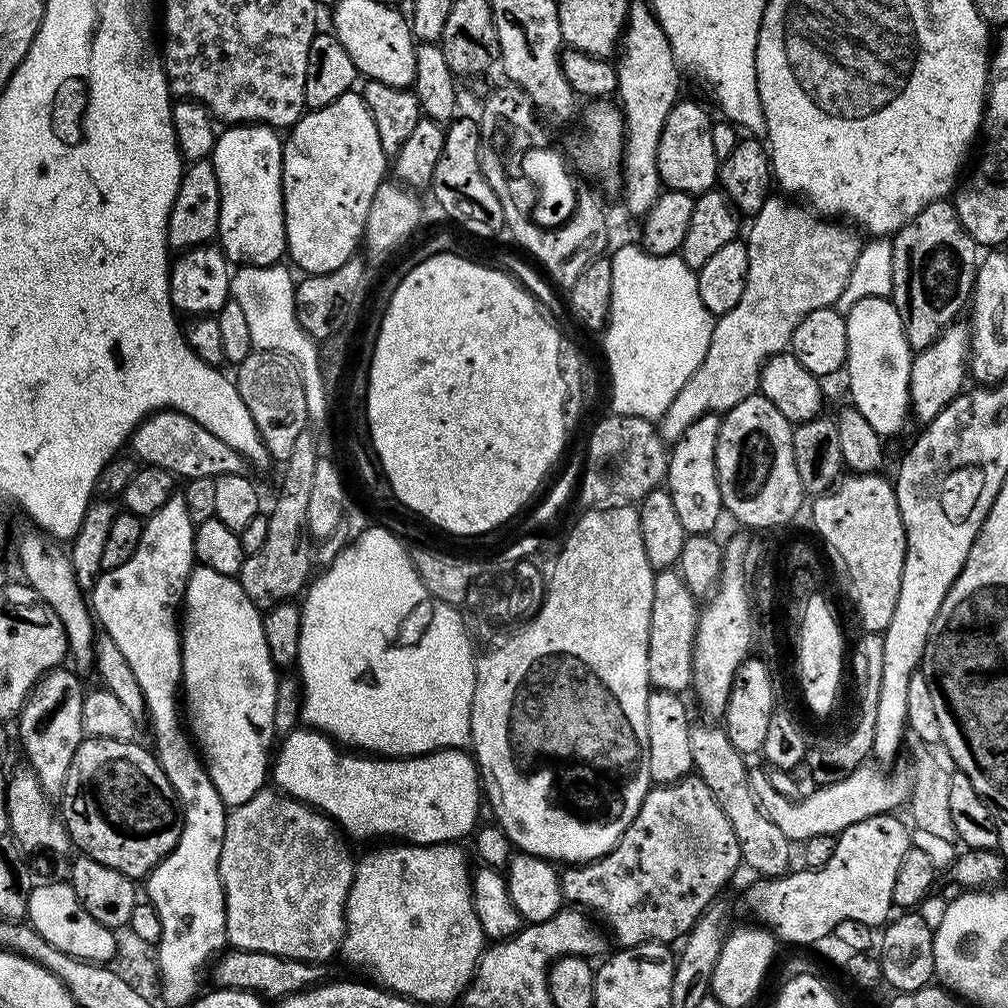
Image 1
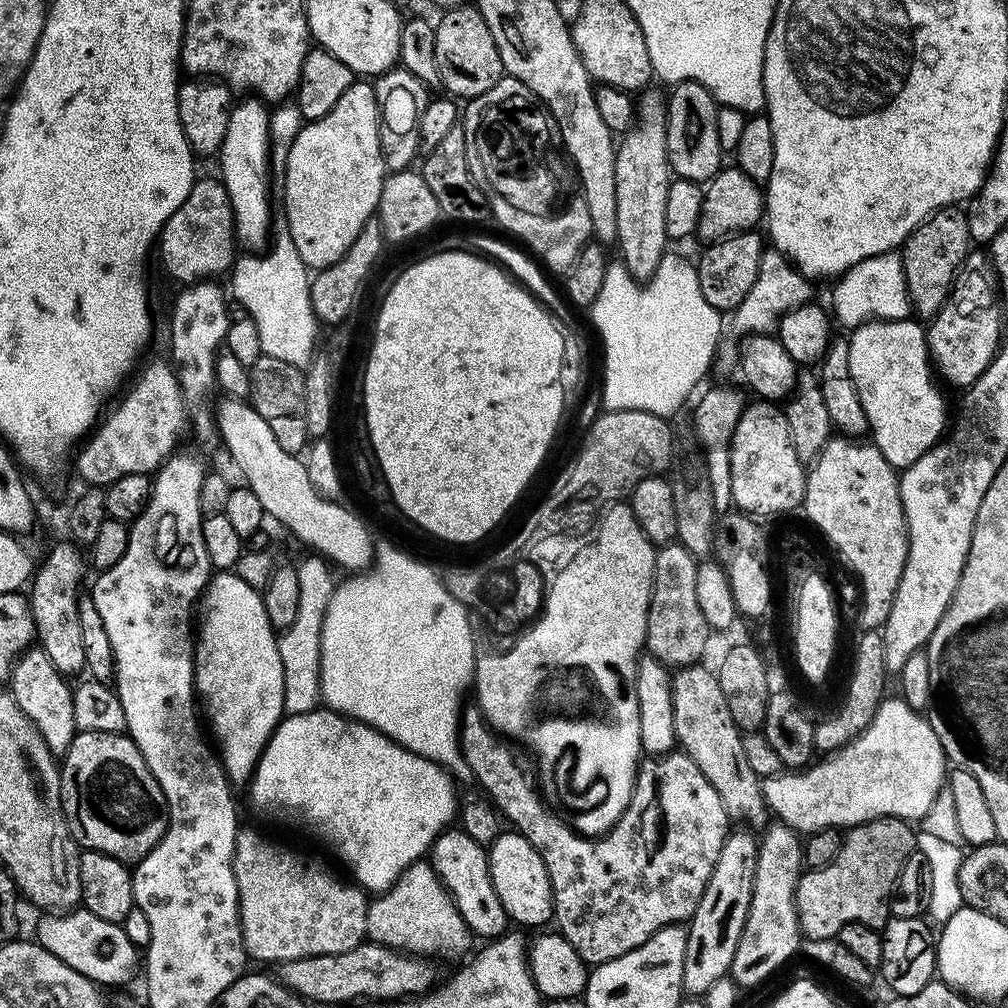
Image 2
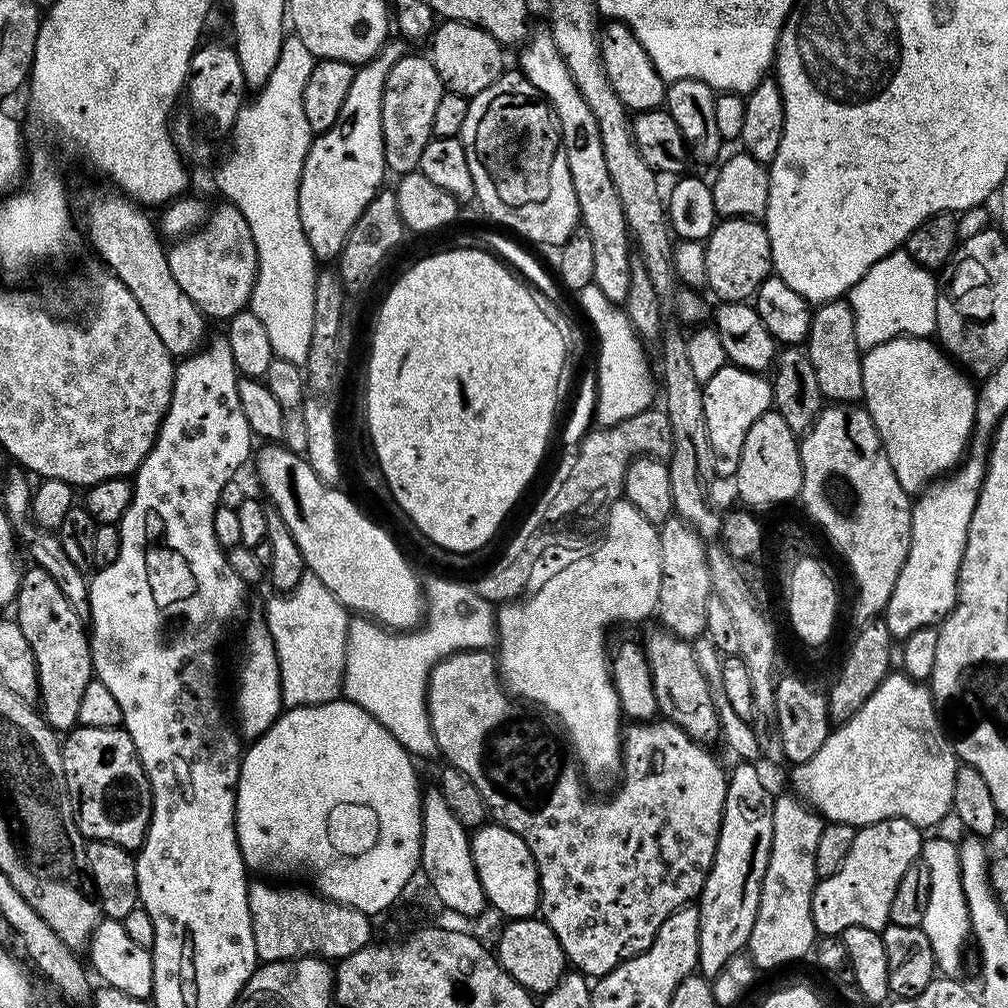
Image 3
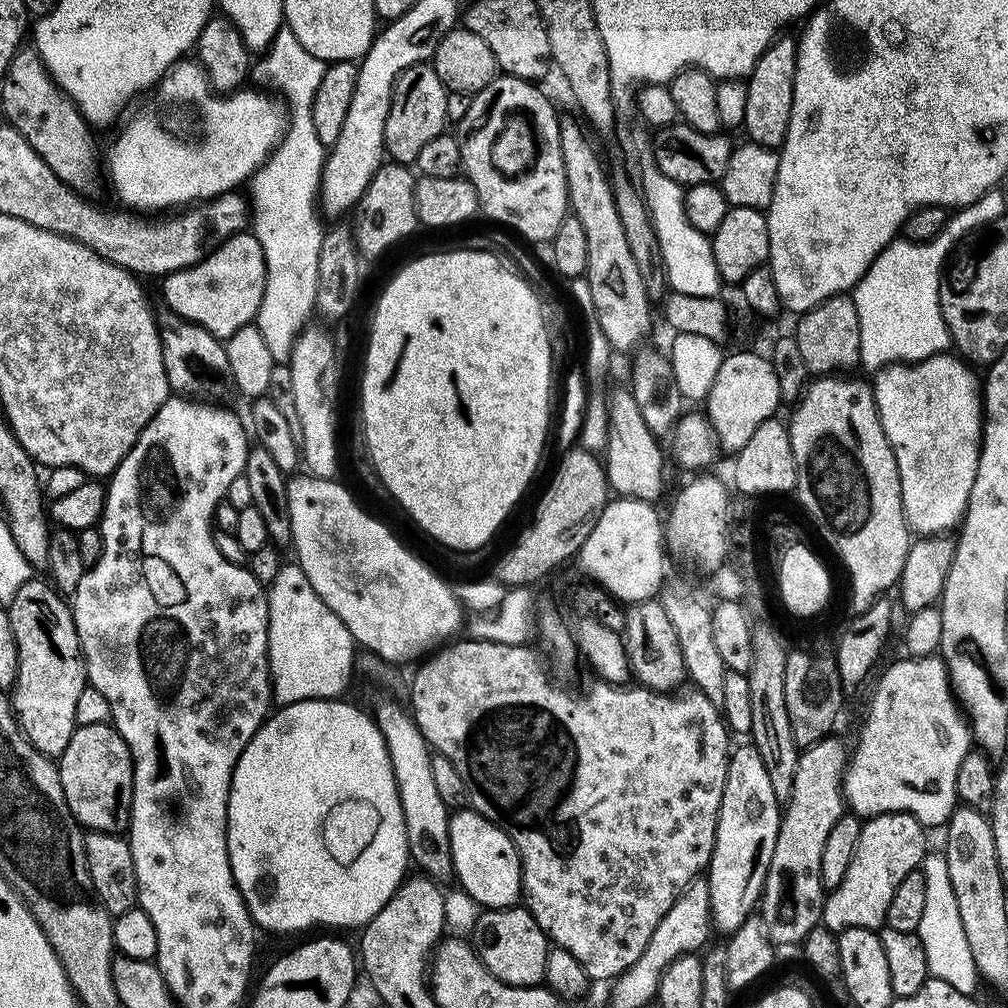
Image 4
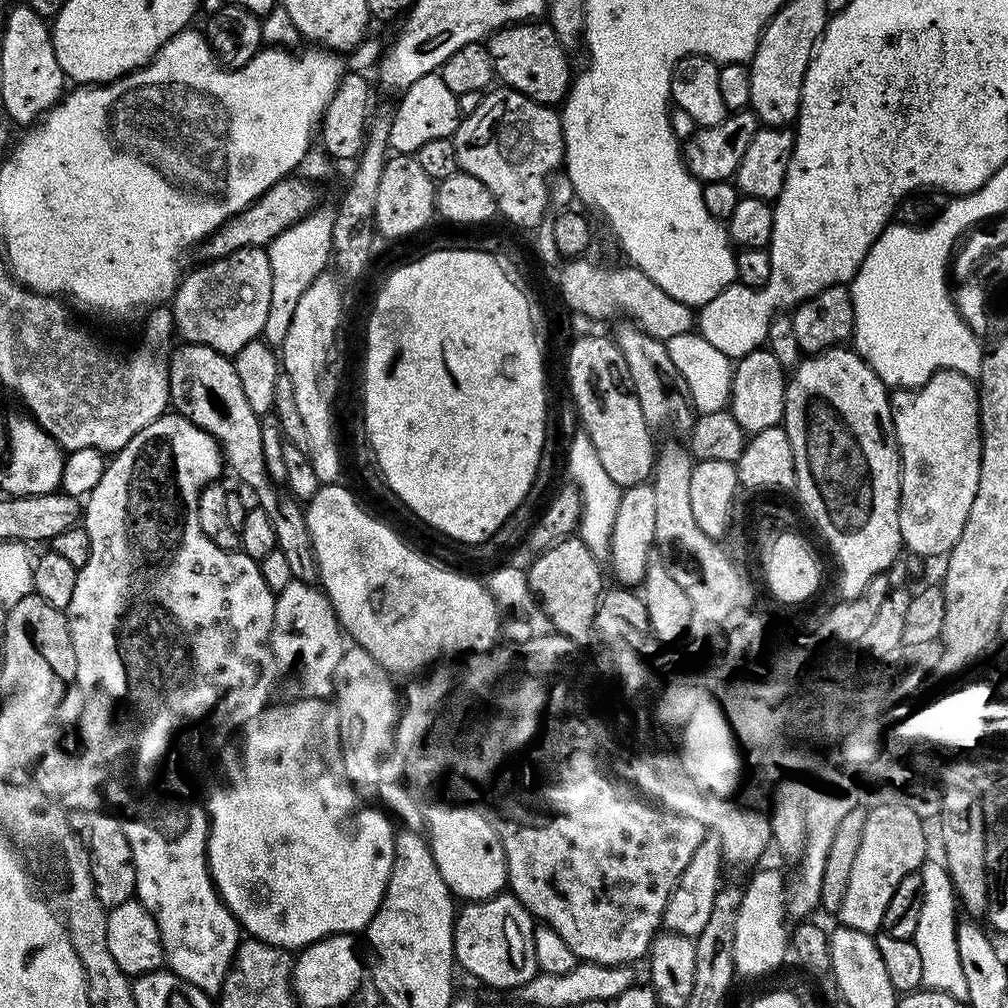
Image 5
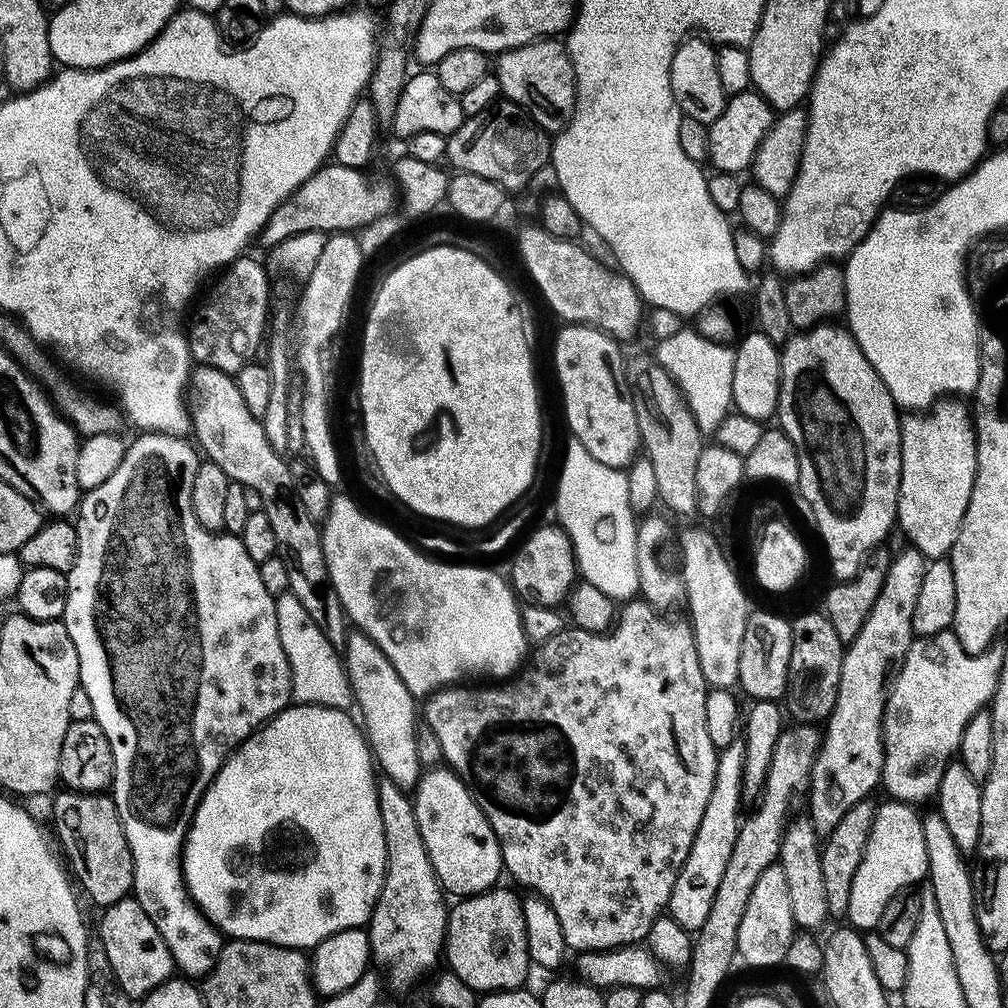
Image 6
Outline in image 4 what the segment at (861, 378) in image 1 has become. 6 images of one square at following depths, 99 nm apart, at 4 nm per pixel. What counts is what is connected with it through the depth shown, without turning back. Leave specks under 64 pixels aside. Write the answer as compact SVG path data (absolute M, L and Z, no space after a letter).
M941 354L915 362L888 364L871 381L882 430L898 462L904 517L909 529L920 538L951 533L968 509L982 441L982 384L971 371L975 372L959 355Z

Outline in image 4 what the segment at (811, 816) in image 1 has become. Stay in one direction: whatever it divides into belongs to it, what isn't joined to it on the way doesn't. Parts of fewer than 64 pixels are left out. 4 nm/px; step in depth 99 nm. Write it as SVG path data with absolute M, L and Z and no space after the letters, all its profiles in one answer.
M938 656L903 659L892 663L876 684L868 716L847 761L844 774L845 803L861 818L909 812L925 828L943 827L958 804L958 768L972 750L971 729L955 700L943 659Z

